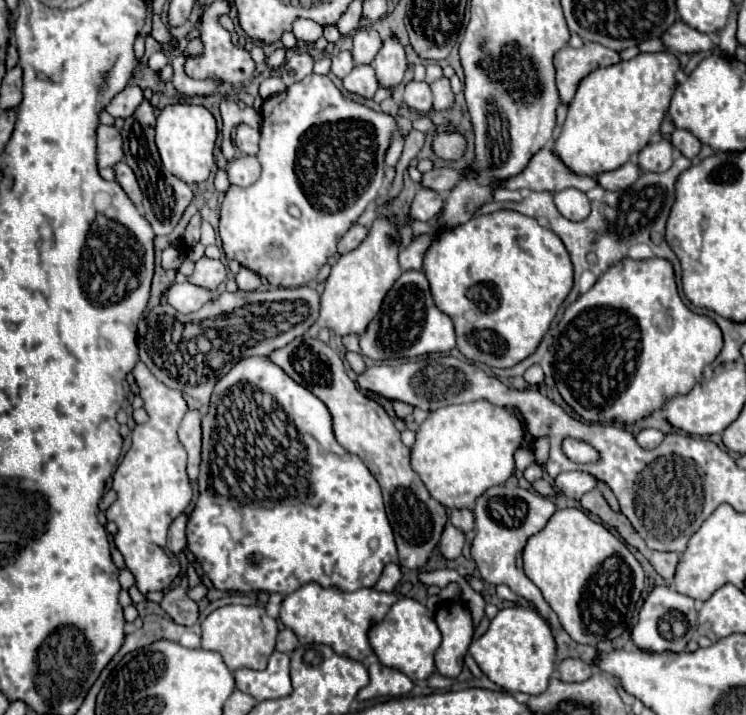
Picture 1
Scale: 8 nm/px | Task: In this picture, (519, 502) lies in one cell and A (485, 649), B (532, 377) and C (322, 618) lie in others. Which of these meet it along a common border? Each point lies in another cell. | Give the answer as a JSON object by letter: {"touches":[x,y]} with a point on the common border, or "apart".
{"A":{"touches":[541,616]},"B":"apart","C":"apart"}

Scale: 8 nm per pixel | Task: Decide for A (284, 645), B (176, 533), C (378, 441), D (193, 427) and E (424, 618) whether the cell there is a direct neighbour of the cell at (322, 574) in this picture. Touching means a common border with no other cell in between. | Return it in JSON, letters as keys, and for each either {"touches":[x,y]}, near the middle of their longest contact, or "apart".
{"A":"apart","B":{"touches":[186,532]},"C":{"touches":[344,447]},"D":{"touches":[200,448]},"E":"apart"}

